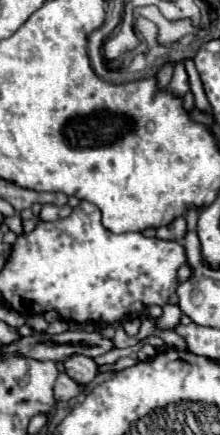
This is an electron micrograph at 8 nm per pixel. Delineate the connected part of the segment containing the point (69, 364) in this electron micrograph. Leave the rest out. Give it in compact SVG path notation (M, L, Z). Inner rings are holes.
M80 353L70 355L64 361L64 369L66 369L70 379L74 379L76 383L82 383L82 385L90 383L96 377L96 373L98 373L98 365L90 357L80 355Z

